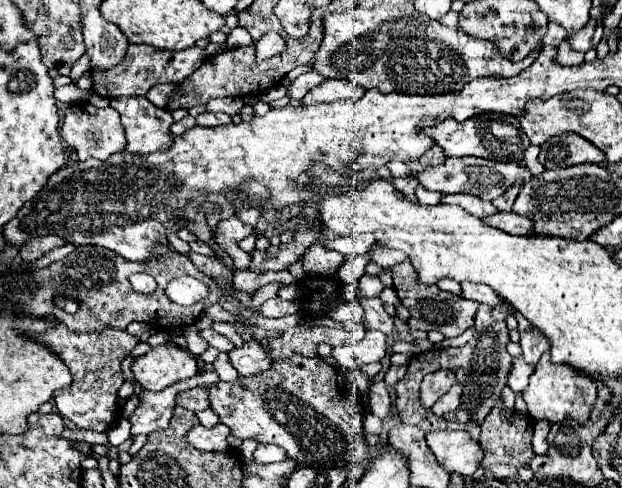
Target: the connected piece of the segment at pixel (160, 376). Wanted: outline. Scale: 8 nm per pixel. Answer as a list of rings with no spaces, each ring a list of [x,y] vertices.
[[[168,342],[164,346],[150,348],[144,356],[138,356],[132,364],[132,372],[142,390],[160,392],[178,380],[194,376],[198,368],[196,358],[188,350]]]

